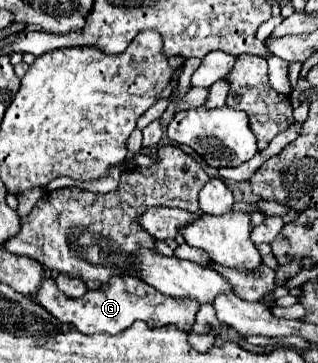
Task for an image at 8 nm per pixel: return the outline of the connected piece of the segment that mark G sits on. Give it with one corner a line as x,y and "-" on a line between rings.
43,276
37,292
33,294
33,300
41,304
59,322
73,324
81,334
95,334
95,332
119,334
137,320
143,320
149,326
171,326
173,324
179,330
187,332
195,324
200,308
200,304
191,298
185,298
185,300
169,298
165,294
159,294
153,286
147,286
145,282
139,282
137,278
127,278
127,276
113,276
109,284
97,290
87,290
81,298
65,296
57,288
53,278

